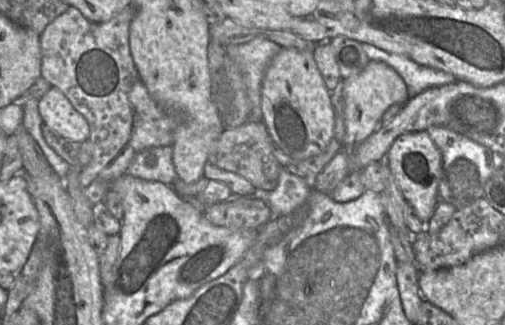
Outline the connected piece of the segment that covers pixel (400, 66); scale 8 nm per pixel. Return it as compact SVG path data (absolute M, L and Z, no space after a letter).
M363 43L362 46L372 60L387 64L401 76L407 85L409 99L428 88L440 87L457 81L449 73L421 65L399 54L384 51L367 43Z

